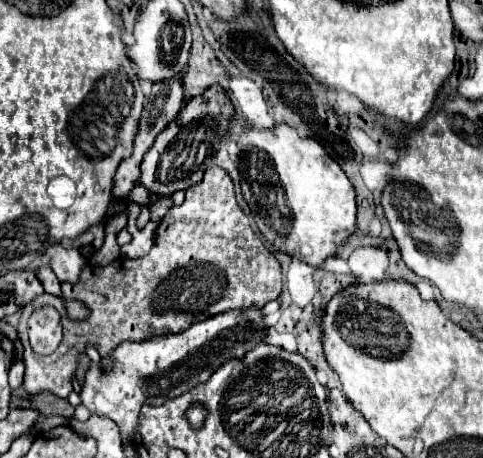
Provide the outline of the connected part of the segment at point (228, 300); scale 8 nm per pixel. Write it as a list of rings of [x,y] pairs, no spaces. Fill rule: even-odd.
[[[208,167],[204,173],[204,181],[192,185],[186,189],[186,199],[182,205],[172,205],[164,219],[160,221],[156,229],[156,241],[154,247],[148,255],[138,257],[138,259],[128,259],[120,257],[118,261],[98,267],[98,265],[88,265],[84,273],[80,275],[80,281],[76,285],[62,283],[62,295],[66,299],[80,299],[84,301],[90,309],[92,315],[88,321],[70,321],[64,311],[64,299],[54,297],[54,295],[42,295],[34,303],[28,303],[22,309],[20,325],[18,325],[18,335],[24,343],[24,365],[26,365],[26,375],[24,375],[24,387],[28,393],[40,393],[40,391],[50,391],[58,395],[68,395],[72,391],[72,377],[78,371],[80,355],[86,353],[86,349],[96,347],[102,357],[110,357],[112,351],[122,343],[122,341],[142,341],[154,335],[164,335],[164,333],[178,333],[180,329],[186,329],[192,321],[224,313],[228,309],[246,309],[248,305],[260,305],[264,307],[268,301],[276,299],[282,289],[282,269],[280,261],[276,255],[260,241],[260,237],[252,231],[246,213],[240,209],[234,193],[234,183],[222,167]],[[42,305],[52,305],[58,307],[58,311],[64,311],[64,339],[60,347],[52,355],[38,355],[32,351],[28,343],[28,317],[32,311],[36,311]],[[172,305],[188,305],[188,311],[172,309]]]

